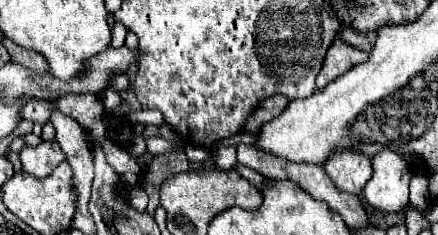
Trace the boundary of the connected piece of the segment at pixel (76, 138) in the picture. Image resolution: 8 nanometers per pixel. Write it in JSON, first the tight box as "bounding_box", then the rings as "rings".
{"bounding_box":[50,108,92,216],"rings":[[[58,108],[52,110],[50,122],[56,128],[56,142],[62,146],[66,154],[66,162],[70,162],[74,170],[74,200],[76,212],[86,216],[90,202],[90,186],[92,186],[92,140],[88,132],[70,116],[62,114]]]}

